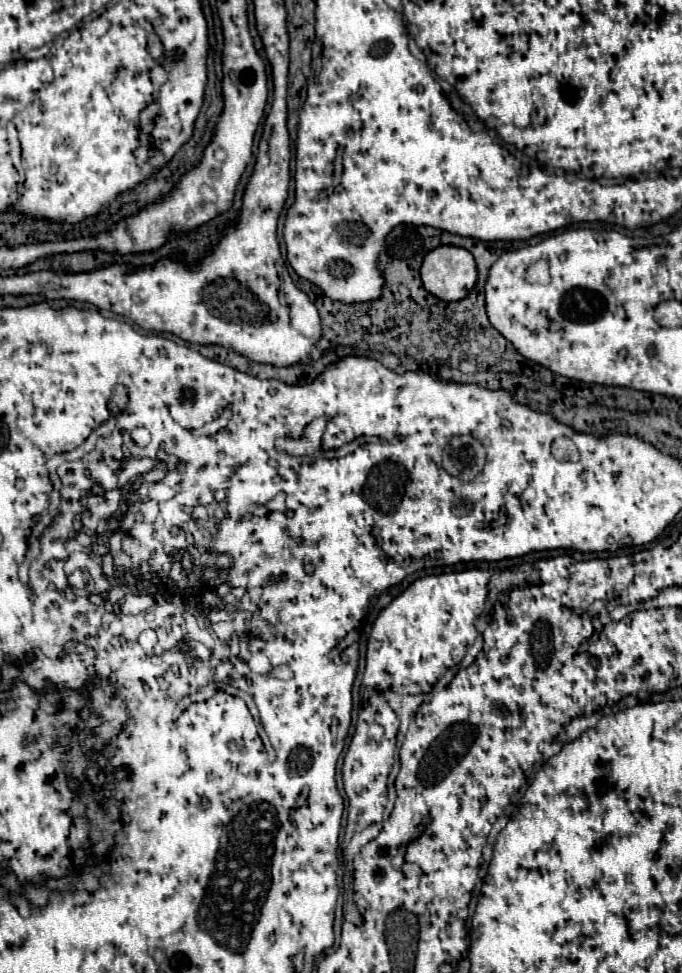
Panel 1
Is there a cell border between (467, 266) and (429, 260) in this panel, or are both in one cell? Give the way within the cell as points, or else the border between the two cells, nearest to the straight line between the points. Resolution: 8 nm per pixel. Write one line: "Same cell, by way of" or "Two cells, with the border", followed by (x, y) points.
Same cell, by way of (448, 269)

